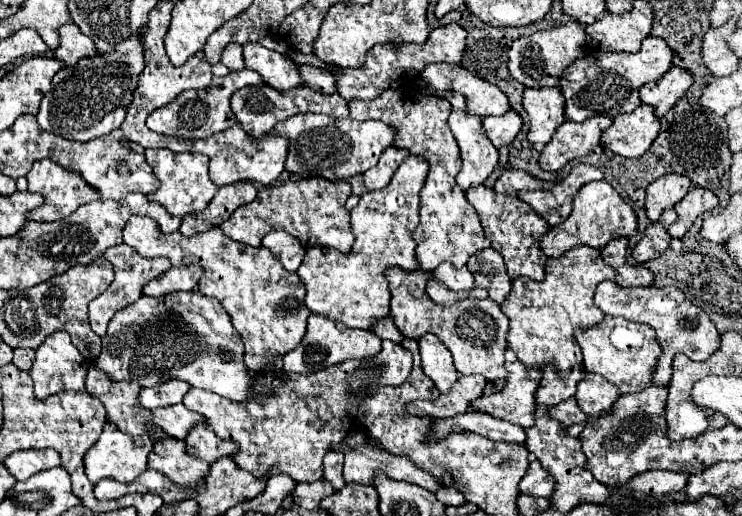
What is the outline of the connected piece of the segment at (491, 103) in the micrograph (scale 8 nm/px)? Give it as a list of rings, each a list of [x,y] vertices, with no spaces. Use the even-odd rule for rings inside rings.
[[[428,65],[418,77],[418,85],[420,79],[426,83],[426,93],[438,95],[446,89],[462,93],[468,99],[468,109],[476,115],[504,115],[510,109],[508,97],[496,85],[472,75],[462,65]]]

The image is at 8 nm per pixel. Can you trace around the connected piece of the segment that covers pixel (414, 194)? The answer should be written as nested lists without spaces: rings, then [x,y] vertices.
[[[406,157],[400,167],[396,169],[392,181],[378,191],[368,191],[360,197],[360,203],[352,211],[352,233],[356,237],[350,253],[340,253],[324,247],[312,247],[306,251],[306,257],[296,271],[298,277],[302,279],[306,287],[306,307],[316,313],[324,315],[326,319],[340,321],[350,329],[370,329],[370,325],[376,321],[376,317],[384,317],[390,311],[390,291],[388,281],[384,277],[384,271],[390,265],[398,265],[406,271],[416,269],[416,259],[414,259],[414,247],[416,241],[412,233],[418,227],[418,207],[420,207],[420,189],[424,187],[428,175],[428,163],[420,157]]]

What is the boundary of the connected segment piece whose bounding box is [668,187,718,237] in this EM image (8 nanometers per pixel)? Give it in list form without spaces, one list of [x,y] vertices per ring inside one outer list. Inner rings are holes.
[[[692,187],[686,197],[674,205],[676,213],[678,213],[678,221],[674,225],[668,227],[668,233],[672,237],[682,237],[690,227],[692,227],[692,219],[696,219],[700,213],[710,211],[718,207],[718,197],[702,187]]]

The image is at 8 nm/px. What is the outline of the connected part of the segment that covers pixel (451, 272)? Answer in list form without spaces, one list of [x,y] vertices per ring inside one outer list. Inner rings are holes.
[[[442,263],[432,277],[450,291],[468,291],[474,287],[474,277],[468,269],[454,269],[450,263]]]

